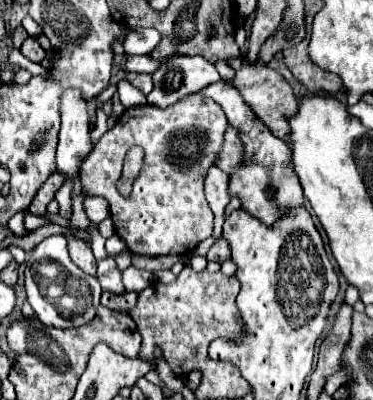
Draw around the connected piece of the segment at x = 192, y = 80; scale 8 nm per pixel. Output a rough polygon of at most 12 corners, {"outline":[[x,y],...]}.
{"outline":[[175,56],[153,72],[147,102],[167,108],[217,80],[203,56]]}

